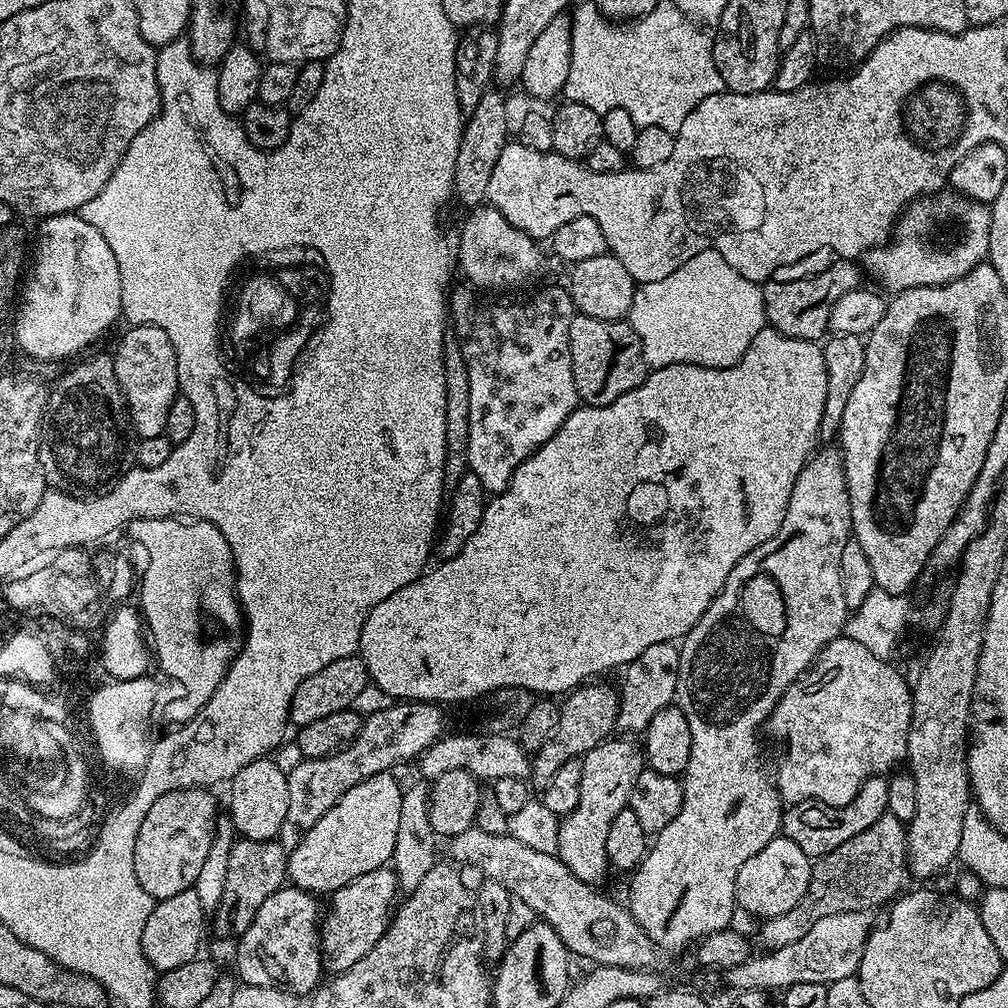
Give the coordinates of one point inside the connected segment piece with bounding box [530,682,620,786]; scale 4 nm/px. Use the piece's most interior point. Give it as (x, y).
(588, 714)

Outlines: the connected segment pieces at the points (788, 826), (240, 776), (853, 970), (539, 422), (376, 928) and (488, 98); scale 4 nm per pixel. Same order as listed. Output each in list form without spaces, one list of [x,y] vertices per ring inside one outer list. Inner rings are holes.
[[[872,776],[860,787],[858,794],[846,806],[830,806],[817,800],[798,802],[784,809],[784,823],[782,834],[795,842],[798,847],[809,856],[819,858],[830,854],[830,850],[838,850],[842,842],[850,842],[854,834],[862,834],[878,822],[878,818],[886,815],[888,810],[888,782],[884,776]]]
[[[265,758],[242,766],[230,782],[232,793],[228,796],[228,808],[237,833],[246,840],[274,840],[279,837],[282,822],[286,822],[286,809],[290,799],[288,774],[279,768],[275,759]]]
[[[865,910],[818,918],[818,922],[814,922],[814,926],[810,926],[810,931],[803,938],[798,938],[798,942],[760,954],[764,956],[753,955],[746,962],[724,970],[722,978],[736,992],[773,990],[772,988],[783,990],[798,982],[818,982],[827,985],[842,982],[842,978],[856,976],[860,971],[862,950],[874,927],[872,915],[871,911]]]
[[[560,286],[560,288],[544,288],[541,292],[534,293],[529,300],[520,300],[517,304],[479,304],[476,301],[477,293],[475,291],[469,290],[467,287],[464,287],[465,289],[454,288],[450,292],[450,328],[456,341],[460,343],[462,358],[466,362],[466,374],[470,378],[468,471],[475,474],[478,482],[482,482],[485,493],[495,494],[504,492],[506,486],[510,486],[510,478],[514,474],[514,470],[518,470],[518,466],[522,466],[522,462],[526,462],[526,458],[530,458],[530,454],[534,454],[534,450],[538,450],[550,438],[554,438],[558,426],[562,426],[562,422],[566,422],[566,418],[578,407],[574,374],[570,362],[570,322],[574,315],[572,295],[568,292],[567,287]]]
[[[391,867],[370,870],[370,874],[358,874],[346,886],[331,893],[332,900],[326,904],[326,911],[320,921],[320,950],[322,964],[329,973],[345,972],[362,958],[362,954],[374,950],[374,942],[382,938],[388,922],[394,915],[394,905],[398,900],[396,874]],[[396,900],[396,901],[395,901]],[[393,903],[393,904],[392,904]]]
[[[489,90],[482,94],[482,102],[467,113],[464,130],[458,146],[458,162],[454,170],[452,187],[455,199],[465,204],[465,209],[479,208],[487,201],[490,174],[494,174],[494,166],[498,166],[498,157],[510,143],[508,136],[508,104],[504,101],[505,93],[500,90]]]

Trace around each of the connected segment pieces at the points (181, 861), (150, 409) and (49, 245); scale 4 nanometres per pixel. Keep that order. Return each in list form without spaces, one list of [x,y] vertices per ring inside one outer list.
[[[183,788],[182,790],[170,790],[162,794],[146,810],[146,818],[142,818],[142,826],[138,830],[138,838],[134,846],[134,874],[138,874],[138,882],[146,894],[152,896],[153,901],[174,898],[174,894],[182,894],[182,890],[193,887],[198,873],[206,862],[206,853],[210,851],[210,842],[214,834],[216,817],[216,800],[213,793],[207,788]]]
[[[138,324],[127,329],[129,332],[120,340],[116,352],[112,356],[114,374],[118,378],[118,386],[124,395],[124,405],[128,407],[128,418],[132,422],[132,431],[140,440],[164,435],[166,414],[170,414],[170,406],[176,400],[180,390],[178,382],[178,362],[174,354],[174,346],[170,338],[158,326]]]
[[[62,212],[59,216],[46,216],[39,221],[40,237],[36,240],[36,261],[31,261],[30,271],[18,292],[15,305],[16,328],[14,344],[36,360],[64,360],[67,356],[83,353],[112,323],[122,316],[122,282],[114,250],[106,238],[78,214]]]

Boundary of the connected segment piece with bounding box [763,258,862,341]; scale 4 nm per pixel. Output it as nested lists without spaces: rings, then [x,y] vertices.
[[[848,258],[833,259],[833,264],[825,266],[821,272],[813,276],[800,276],[797,280],[773,279],[763,285],[764,314],[767,323],[781,332],[783,336],[801,340],[821,339],[823,332],[829,331],[828,318],[834,302],[842,298],[842,294],[850,294],[850,290],[861,287],[861,269],[855,268],[853,261]]]

